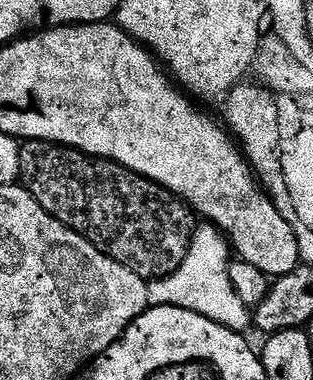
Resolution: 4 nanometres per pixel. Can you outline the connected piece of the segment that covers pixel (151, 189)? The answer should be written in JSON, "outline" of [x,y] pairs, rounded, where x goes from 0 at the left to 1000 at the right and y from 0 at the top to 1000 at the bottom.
{"outline":[[[77,368],[64,379],[61,395],[67,397],[61,476],[73,495],[99,505],[105,524],[118,524],[118,534],[131,534],[131,545],[144,545],[144,555],[157,555],[157,566],[169,566],[169,576],[182,576],[208,597],[256,613],[275,634],[297,639],[297,650],[310,650],[326,666],[348,671],[348,682],[412,703],[412,713],[450,724],[457,737],[473,745],[502,737],[505,729],[537,729],[553,713],[565,713],[565,703],[578,703],[578,692],[591,692],[591,671],[604,661],[610,632],[629,600],[629,563],[610,542],[594,539],[578,521],[556,518],[527,492],[514,492],[498,476],[476,474],[473,466],[438,461],[425,447],[403,445],[367,424],[351,424],[332,413],[288,413],[281,403],[262,403],[256,392],[227,392],[217,382],[185,382],[176,371]]]}

